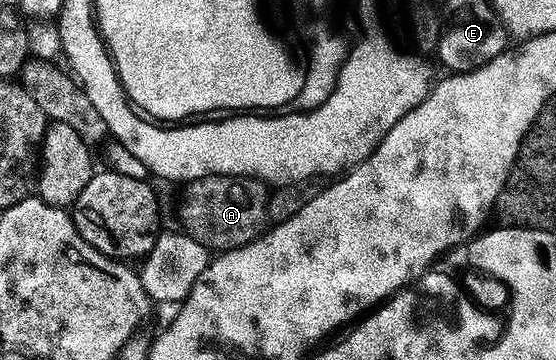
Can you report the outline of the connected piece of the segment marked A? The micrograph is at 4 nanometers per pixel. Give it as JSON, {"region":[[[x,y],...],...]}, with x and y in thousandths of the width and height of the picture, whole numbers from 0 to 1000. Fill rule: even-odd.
{"region":[[[374,486],[363,497],[338,500],[331,511],[329,528],[333,533],[326,542],[326,567],[318,575],[318,597],[326,606],[327,619],[324,628],[329,633],[331,650],[363,675],[367,686],[376,689],[378,700],[396,703],[424,686],[442,686],[478,639],[477,608],[486,606],[484,544],[487,531],[468,497],[423,486]]]}

